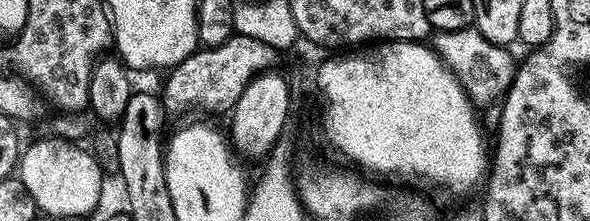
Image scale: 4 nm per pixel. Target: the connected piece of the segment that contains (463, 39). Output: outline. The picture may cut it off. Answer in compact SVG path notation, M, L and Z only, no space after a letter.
M474 27L455 32L438 32L433 42L433 49L459 79L472 103L477 107L498 102L511 87L518 71L517 59L511 55L510 48L497 46Z

